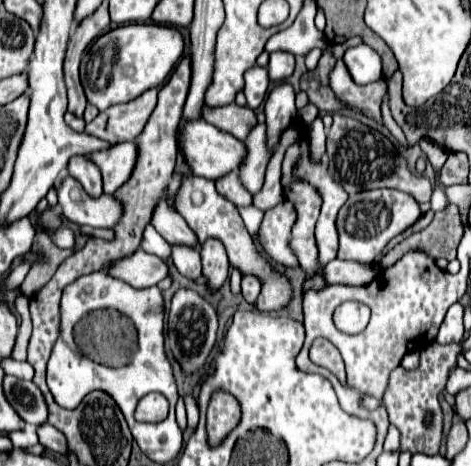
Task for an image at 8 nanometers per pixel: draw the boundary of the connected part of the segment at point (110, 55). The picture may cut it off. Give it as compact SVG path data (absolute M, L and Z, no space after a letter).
M131 23L117 27L101 35L81 61L81 83L85 97L99 111L115 105L127 103L147 91L149 87L159 87L171 75L171 69L183 57L185 43L177 29L157 25L157 23Z

